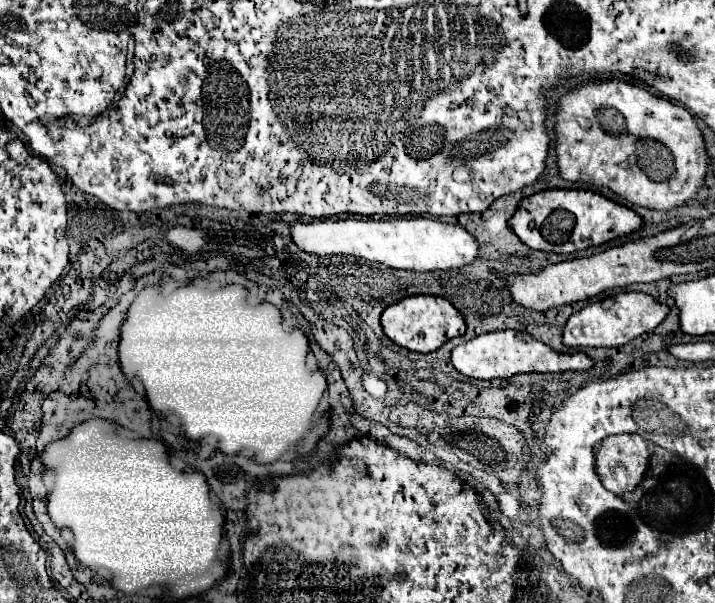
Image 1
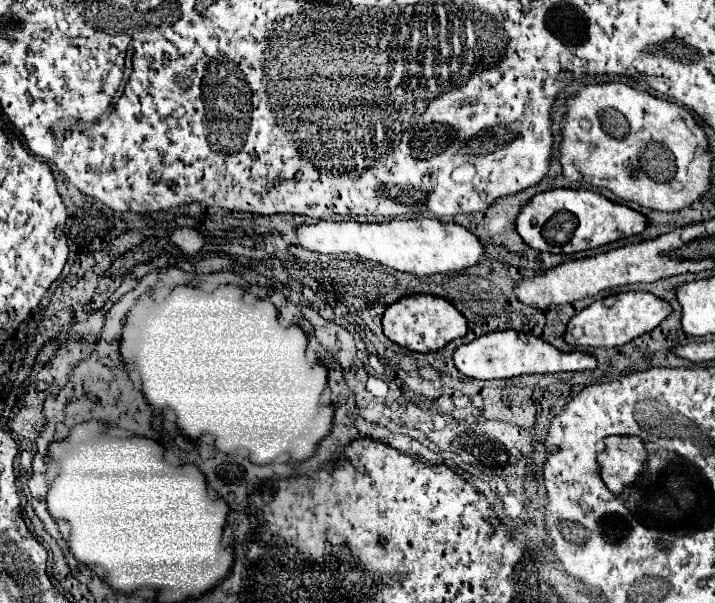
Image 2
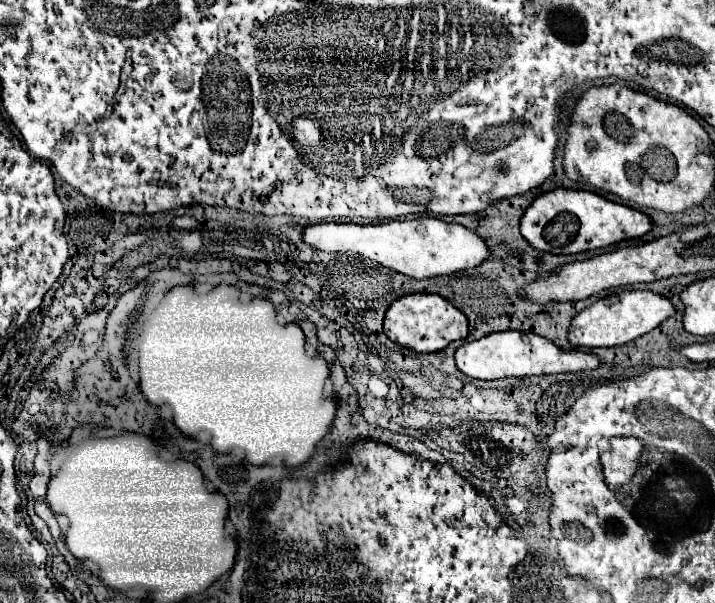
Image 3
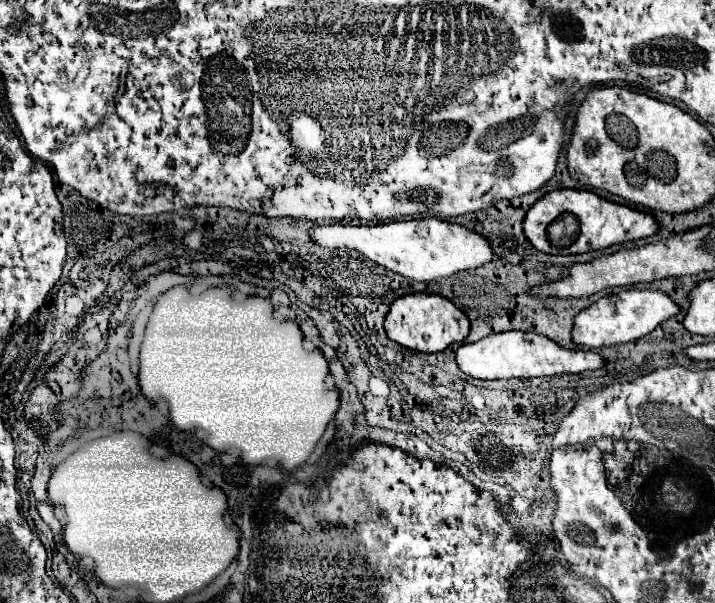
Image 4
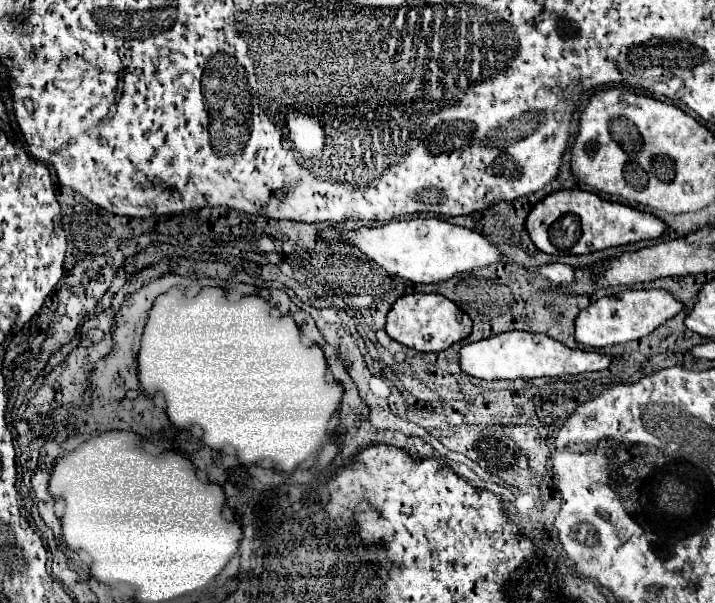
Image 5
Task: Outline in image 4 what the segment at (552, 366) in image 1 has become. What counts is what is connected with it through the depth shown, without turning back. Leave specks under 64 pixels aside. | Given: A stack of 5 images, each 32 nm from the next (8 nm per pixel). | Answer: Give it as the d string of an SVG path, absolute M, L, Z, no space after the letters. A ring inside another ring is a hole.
M500 332L486 336L472 344L462 344L456 352L460 370L472 378L496 380L496 378L534 378L534 376L556 376L556 374L580 374L586 370L598 370L606 366L606 360L588 350L568 350L554 340L548 340L534 332Z

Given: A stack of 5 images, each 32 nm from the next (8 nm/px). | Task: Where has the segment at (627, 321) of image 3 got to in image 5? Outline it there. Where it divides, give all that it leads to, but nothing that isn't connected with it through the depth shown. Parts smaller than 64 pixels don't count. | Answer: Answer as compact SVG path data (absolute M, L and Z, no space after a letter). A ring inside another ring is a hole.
M624 290L618 296L598 298L578 314L576 340L592 348L638 340L654 332L666 320L674 318L680 310L684 310L684 302L678 300L674 294L670 294L668 290Z

